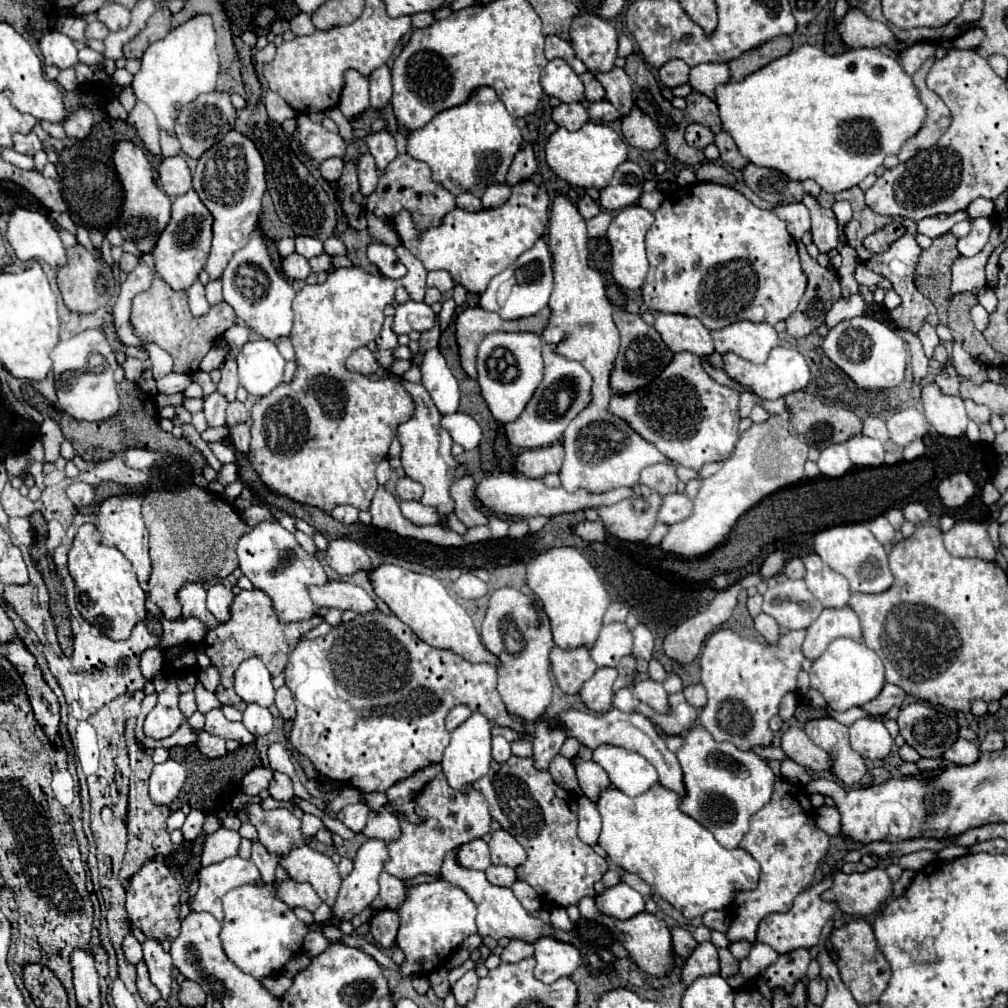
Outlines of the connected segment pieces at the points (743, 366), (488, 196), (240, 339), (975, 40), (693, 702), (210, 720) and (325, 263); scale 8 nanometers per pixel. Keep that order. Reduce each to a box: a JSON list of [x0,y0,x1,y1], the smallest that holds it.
[[723,347,811,399],[481,183,511,209],[223,323,251,347],[951,29,983,49],[683,683,707,709],[205,709,257,745],[309,255,331,273]]

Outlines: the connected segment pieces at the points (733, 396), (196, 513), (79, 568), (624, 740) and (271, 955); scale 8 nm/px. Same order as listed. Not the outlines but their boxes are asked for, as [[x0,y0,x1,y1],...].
[[609,351,739,471],[143,487,251,619],[69,523,145,639],[555,709,685,795],[221,885,309,977]]

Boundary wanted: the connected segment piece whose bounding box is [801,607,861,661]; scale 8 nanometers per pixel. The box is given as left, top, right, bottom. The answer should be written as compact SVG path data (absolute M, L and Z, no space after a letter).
M851 607L823 609L823 613L807 627L801 651L807 659L815 661L837 637L849 637L853 641L861 641L861 625L857 613Z

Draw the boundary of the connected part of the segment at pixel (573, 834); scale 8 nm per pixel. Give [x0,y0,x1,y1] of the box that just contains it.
[473,755,607,905]

